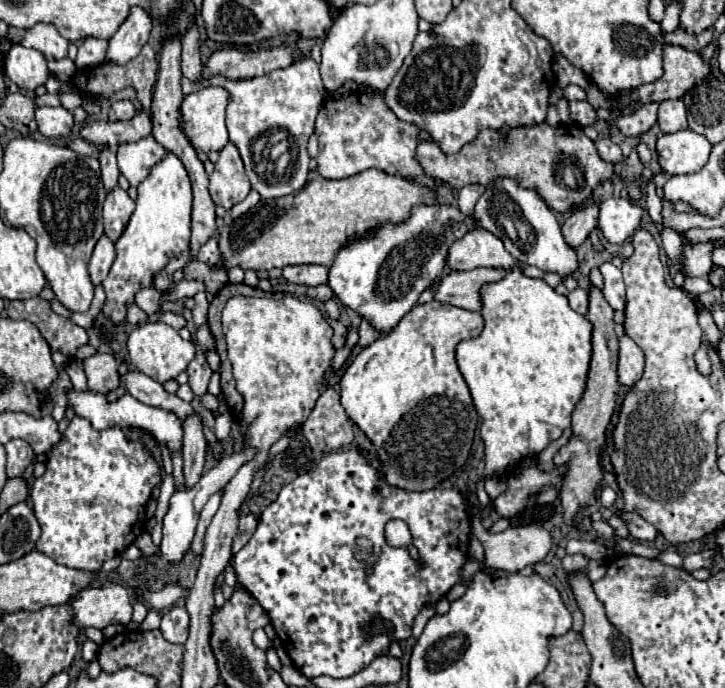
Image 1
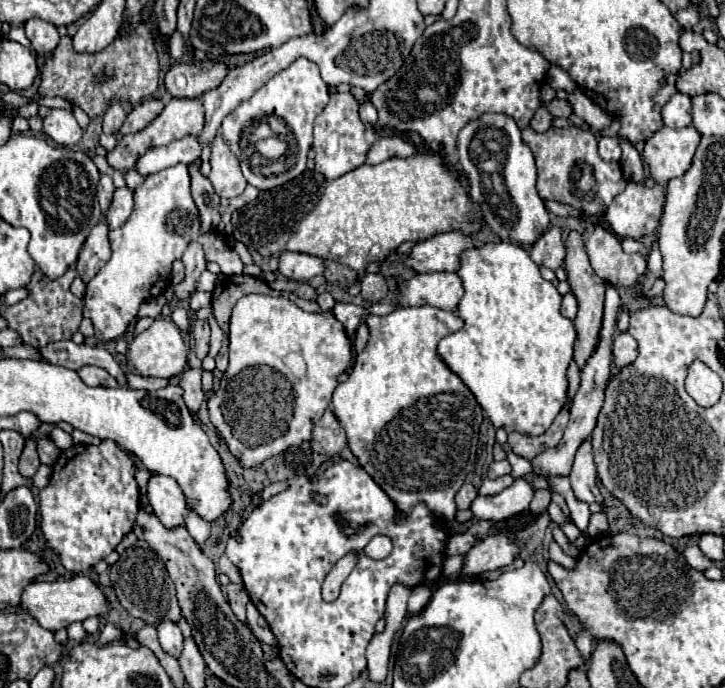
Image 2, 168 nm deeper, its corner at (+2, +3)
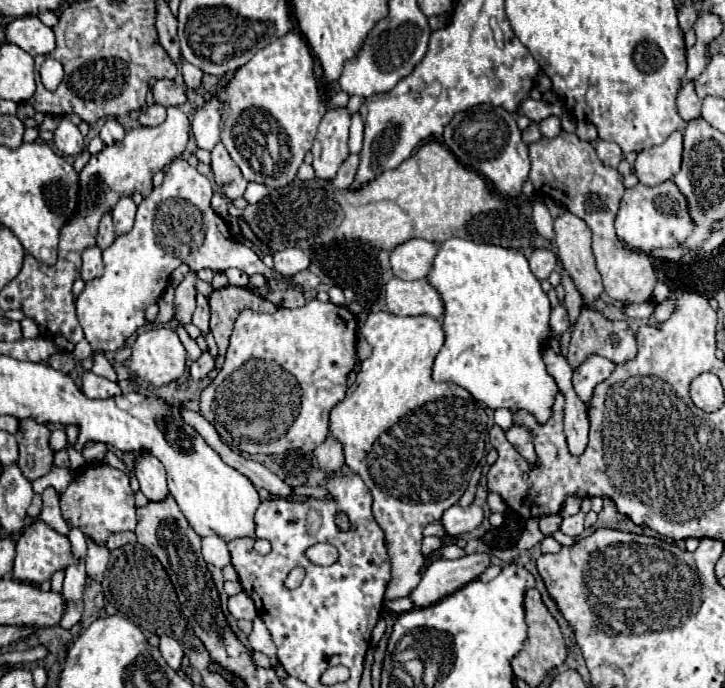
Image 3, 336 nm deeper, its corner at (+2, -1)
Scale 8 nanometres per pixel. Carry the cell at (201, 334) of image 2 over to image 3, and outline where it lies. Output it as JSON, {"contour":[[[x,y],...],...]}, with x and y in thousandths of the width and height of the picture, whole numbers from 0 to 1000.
{"contour":[[[273,426],[273,429],[270,429],[270,438],[273,438],[273,443],[270,443],[270,452],[268,452],[265,469],[268,469],[270,475],[276,475],[276,481],[284,487],[284,484],[287,484],[287,467],[290,467],[287,435],[284,435],[279,426]]]}

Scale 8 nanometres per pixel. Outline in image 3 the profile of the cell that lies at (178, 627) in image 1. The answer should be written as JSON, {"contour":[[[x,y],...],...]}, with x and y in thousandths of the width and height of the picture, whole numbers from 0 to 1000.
{"contour":[[[223,923],[218,943],[221,943],[226,961],[229,961],[240,975],[246,975],[246,972],[248,972],[248,964],[251,964],[251,952],[254,952],[254,949],[251,949],[251,940],[246,938],[246,932],[237,929],[237,926],[232,926],[232,923]]]}

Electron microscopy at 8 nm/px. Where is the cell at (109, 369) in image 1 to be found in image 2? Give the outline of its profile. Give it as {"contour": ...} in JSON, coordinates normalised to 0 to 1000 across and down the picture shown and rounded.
{"contour":[[[119,531],[119,533],[113,533],[108,542],[110,542],[110,551],[113,551],[119,560],[163,563],[160,551],[157,551],[146,536],[138,536],[138,533],[132,533],[132,531]]]}

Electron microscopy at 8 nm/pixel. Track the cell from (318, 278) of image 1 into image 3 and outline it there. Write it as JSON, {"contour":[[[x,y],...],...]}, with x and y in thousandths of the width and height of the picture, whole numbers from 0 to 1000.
{"contour":[[[392,362],[392,365],[381,365],[378,371],[378,391],[383,397],[389,397],[392,403],[403,403],[411,394],[425,391],[428,376],[417,362]]]}

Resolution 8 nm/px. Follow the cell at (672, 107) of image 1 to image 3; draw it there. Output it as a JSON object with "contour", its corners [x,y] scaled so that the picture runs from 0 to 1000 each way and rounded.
{"contour":[[[949,118],[935,135],[935,164],[938,164],[938,170],[943,176],[966,170],[966,153],[968,153],[968,144],[963,144],[963,138],[957,132],[957,118]]]}

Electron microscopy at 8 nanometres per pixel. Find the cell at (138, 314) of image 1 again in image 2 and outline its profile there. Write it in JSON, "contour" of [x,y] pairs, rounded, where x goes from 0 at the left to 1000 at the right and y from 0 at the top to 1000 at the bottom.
{"contour":[[[215,432],[215,435],[207,435],[207,438],[199,438],[190,449],[190,461],[221,461],[223,455],[223,446],[229,443],[226,432]]]}

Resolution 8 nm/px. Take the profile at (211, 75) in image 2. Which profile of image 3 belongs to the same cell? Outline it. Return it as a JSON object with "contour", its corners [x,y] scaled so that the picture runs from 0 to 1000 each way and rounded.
{"contour":[[[223,115],[223,118],[215,118],[210,124],[210,141],[218,153],[226,153],[226,156],[234,156],[234,153],[248,153],[257,147],[257,135],[251,126],[246,126],[240,118],[234,115]]]}

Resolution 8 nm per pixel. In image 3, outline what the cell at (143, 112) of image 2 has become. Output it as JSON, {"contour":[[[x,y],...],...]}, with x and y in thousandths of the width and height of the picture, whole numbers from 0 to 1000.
{"contour":[[[207,153],[207,156],[201,156],[201,158],[196,158],[196,164],[193,164],[193,182],[201,182],[201,185],[215,185],[215,182],[221,182],[223,176],[229,173],[229,158],[223,156],[223,153]]]}

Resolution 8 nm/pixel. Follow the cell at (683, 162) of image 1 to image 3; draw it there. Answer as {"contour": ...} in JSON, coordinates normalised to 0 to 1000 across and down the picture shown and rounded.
{"contour":[[[930,190],[913,211],[883,219],[874,234],[874,251],[888,269],[910,269],[938,249],[941,190]]]}

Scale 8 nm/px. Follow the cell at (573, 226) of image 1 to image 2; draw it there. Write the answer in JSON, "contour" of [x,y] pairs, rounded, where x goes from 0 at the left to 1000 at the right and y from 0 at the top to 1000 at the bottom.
{"contour":[[[759,330],[731,362],[731,374],[739,385],[753,385],[759,391],[770,391],[778,382],[781,359],[778,359],[778,333]]]}

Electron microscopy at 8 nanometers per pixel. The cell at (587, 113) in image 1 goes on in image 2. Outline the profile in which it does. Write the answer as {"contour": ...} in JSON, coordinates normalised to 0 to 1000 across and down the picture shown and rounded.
{"contour":[[[764,144],[761,150],[748,150],[764,170],[786,170],[792,161],[789,161],[789,153],[781,147],[781,144]]]}

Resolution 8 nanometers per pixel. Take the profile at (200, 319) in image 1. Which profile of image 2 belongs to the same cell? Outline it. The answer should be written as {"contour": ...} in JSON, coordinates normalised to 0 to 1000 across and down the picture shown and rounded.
{"contour":[[[281,394],[281,397],[276,400],[276,408],[273,408],[270,423],[292,423],[295,414],[298,414],[298,408],[301,408],[301,400],[295,400],[295,397],[290,397],[290,394]]]}

